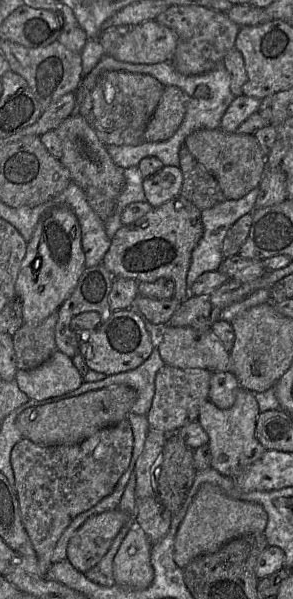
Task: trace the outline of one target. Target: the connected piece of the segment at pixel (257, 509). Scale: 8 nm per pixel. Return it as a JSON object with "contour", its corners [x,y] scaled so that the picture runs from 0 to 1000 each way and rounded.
{"contour":[[[700,806],[662,828],[608,880],[594,907],[597,940],[628,950],[669,930],[730,923],[792,900],[898,890],[911,870],[911,855],[887,841],[785,831],[751,815]]]}

